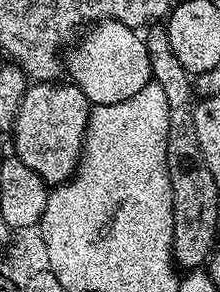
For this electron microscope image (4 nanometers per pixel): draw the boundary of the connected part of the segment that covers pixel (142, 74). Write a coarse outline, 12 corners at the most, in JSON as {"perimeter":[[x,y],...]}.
{"perimeter":[[123,22],[92,25],[67,52],[90,105],[127,102],[151,83],[143,42]]}

